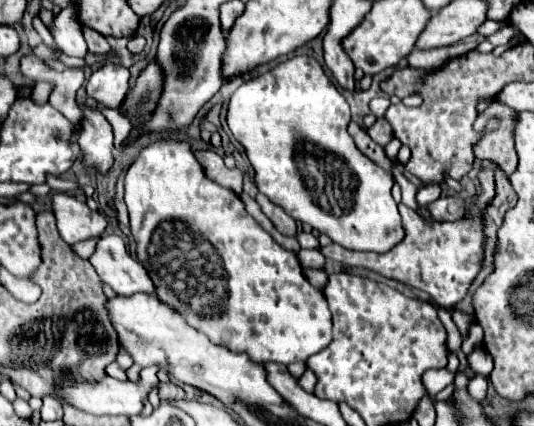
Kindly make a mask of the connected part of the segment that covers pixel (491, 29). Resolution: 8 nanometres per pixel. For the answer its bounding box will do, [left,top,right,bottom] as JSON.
[477,18,510,37]

